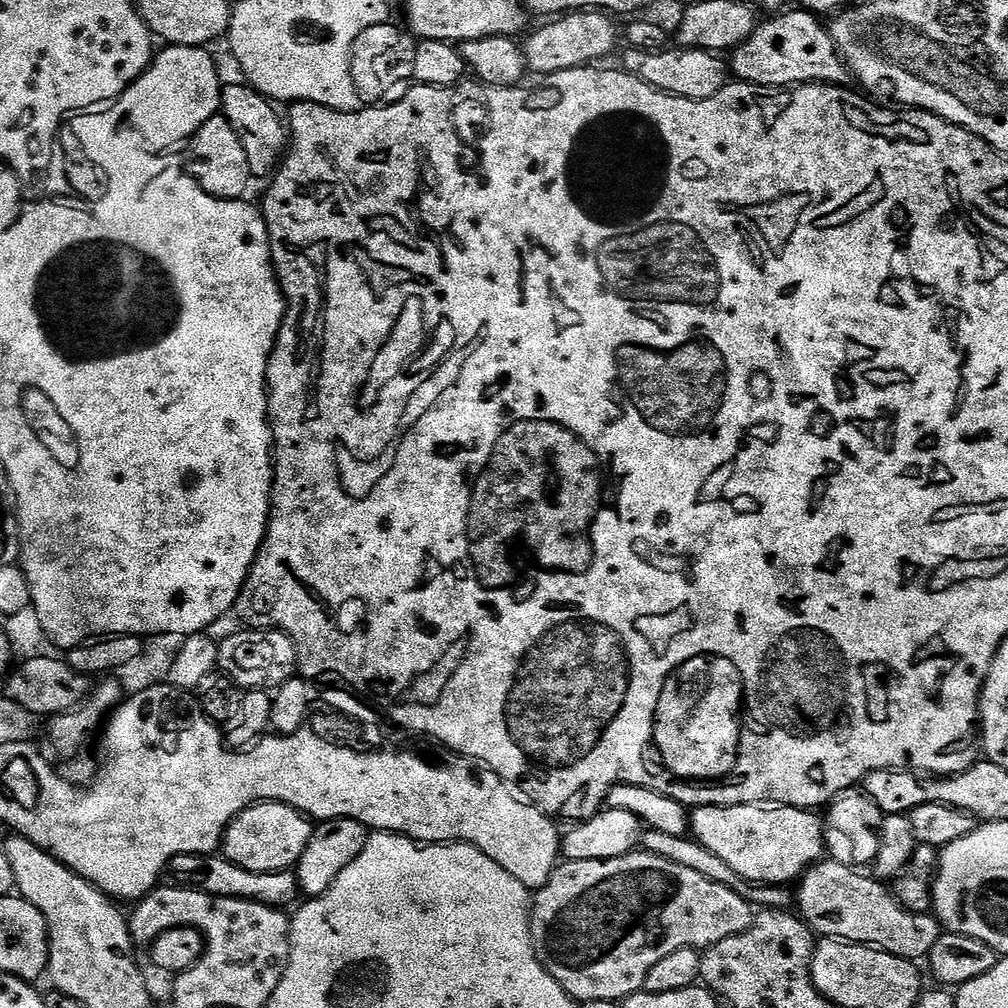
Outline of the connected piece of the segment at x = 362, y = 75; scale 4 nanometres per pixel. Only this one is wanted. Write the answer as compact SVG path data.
M395 23L379 24L364 30L351 46L351 78L360 101L367 107L381 107L400 101L412 86L413 58L416 42L406 37L404 48L394 45L402 34Z

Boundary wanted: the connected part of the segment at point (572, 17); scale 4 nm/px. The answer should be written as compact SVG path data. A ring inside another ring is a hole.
M585 10L541 23L544 25L537 32L527 33L528 41L522 44L527 71L537 72L541 78L547 78L555 72L592 66L603 61L600 59L610 55L616 48L616 28L612 20L613 17L603 10Z

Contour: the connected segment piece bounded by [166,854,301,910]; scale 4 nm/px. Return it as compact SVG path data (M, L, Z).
M182 854L168 863L167 875L173 876L175 883L181 888L196 888L206 894L214 894L222 898L242 898L257 900L272 908L287 909L287 904L295 905L296 896L301 895L300 879L295 871L286 872L251 872L234 862L230 862L223 854Z

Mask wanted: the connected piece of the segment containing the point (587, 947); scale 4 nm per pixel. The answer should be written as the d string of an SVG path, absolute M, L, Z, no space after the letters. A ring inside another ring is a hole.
M633 850L609 860L564 860L557 863L555 870L550 874L546 886L535 889L534 899L530 904L530 927L532 930L532 945L536 956L558 983L571 994L577 1002L585 1000L615 1000L622 1002L631 992L639 992L646 982L646 974L654 967L654 962L666 958L666 954L674 954L674 950L694 948L707 950L714 947L722 938L730 938L734 934L742 934L752 925L754 915L753 905L748 904L734 890L722 886L718 882L710 882L698 870L689 870L687 866L678 866L678 862L670 862L666 858L658 858L654 854L643 850Z

